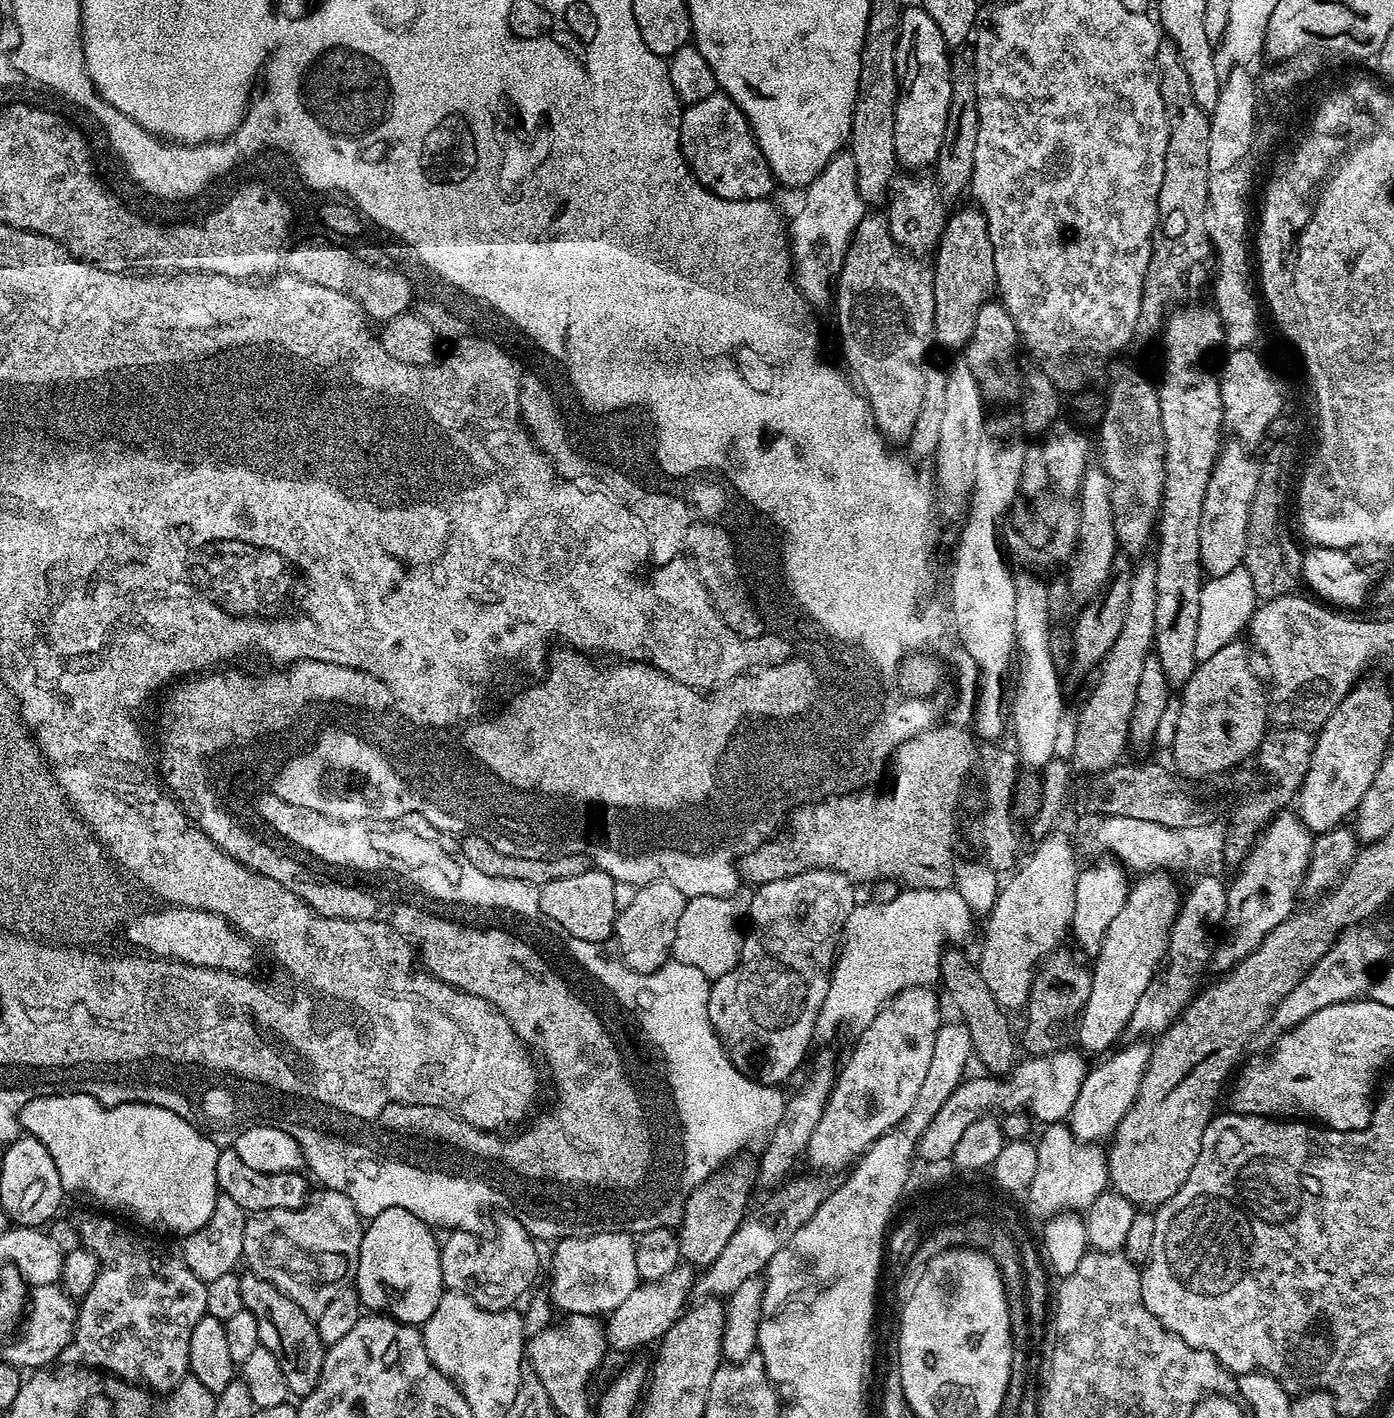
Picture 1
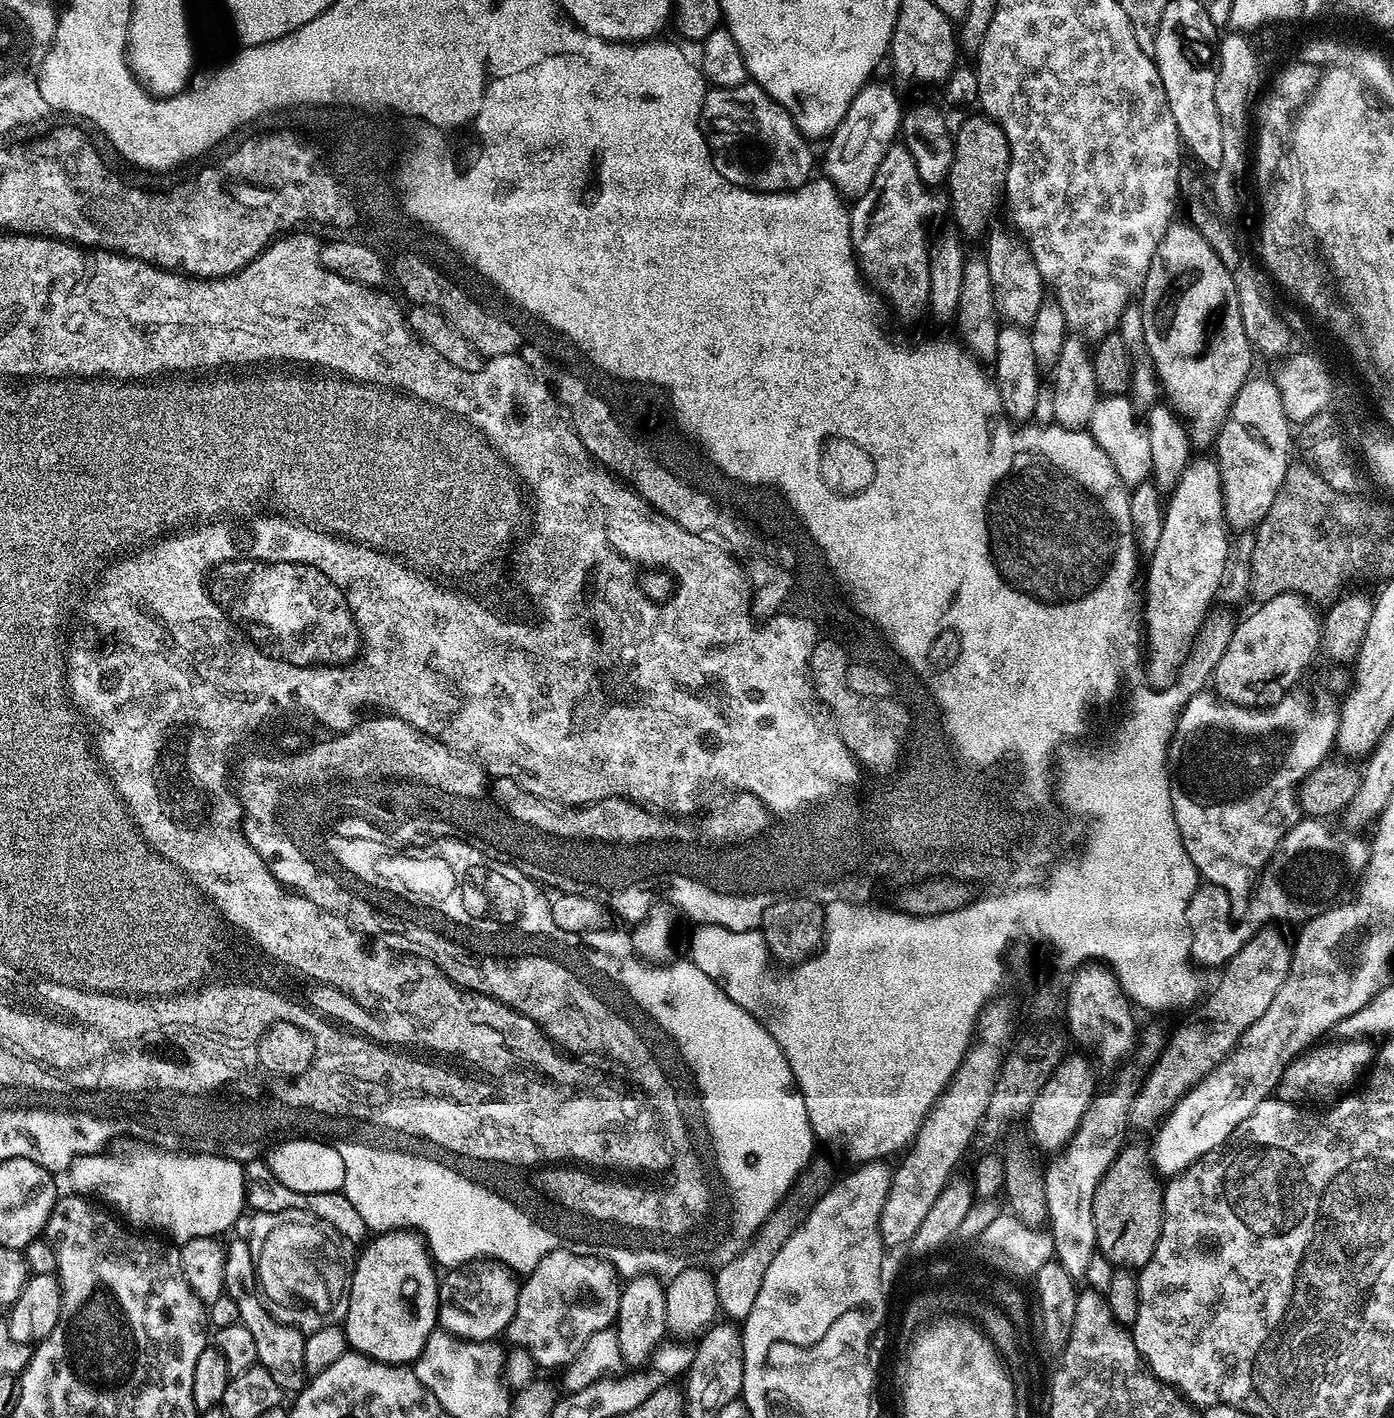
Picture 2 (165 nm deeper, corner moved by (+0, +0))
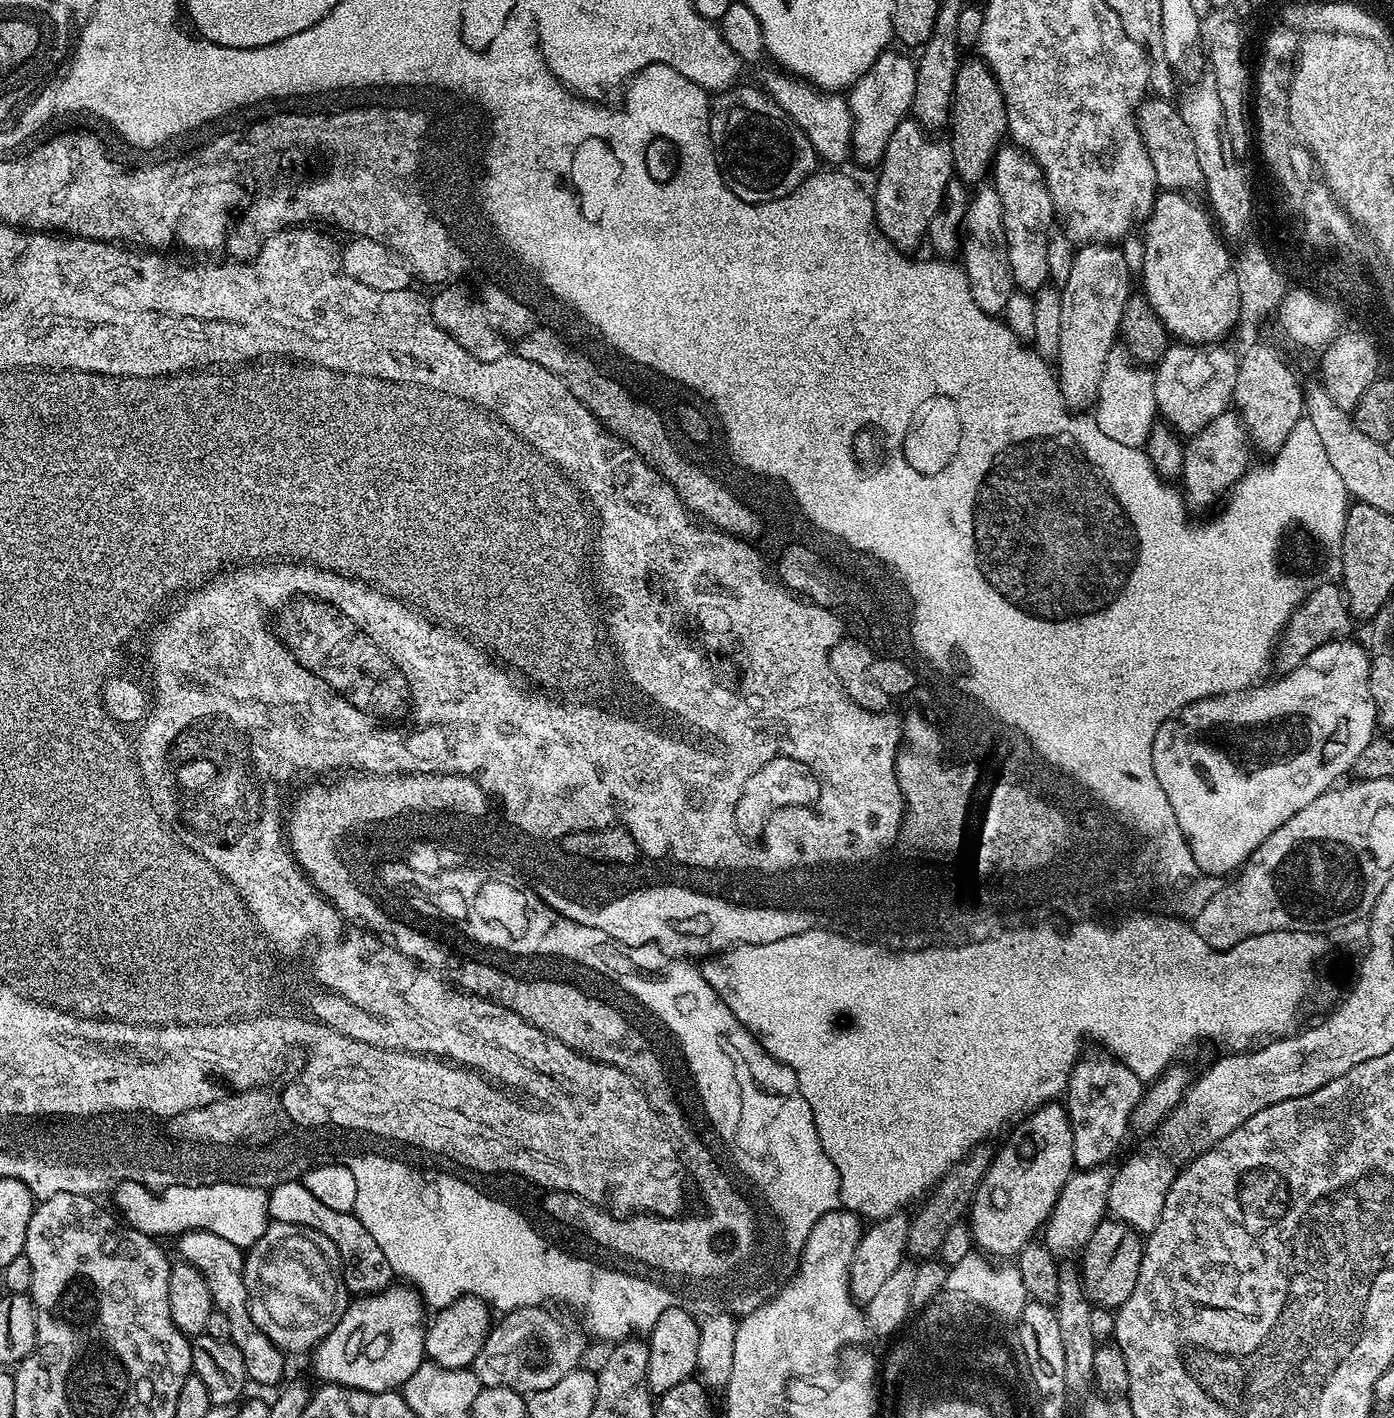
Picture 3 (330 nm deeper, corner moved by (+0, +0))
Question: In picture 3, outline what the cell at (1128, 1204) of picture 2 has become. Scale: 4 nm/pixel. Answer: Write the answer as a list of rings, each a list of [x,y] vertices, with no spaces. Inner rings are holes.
[[[1105,1218],[1098,1225],[1082,1252],[1084,1292],[1093,1305],[1119,1310],[1126,1302],[1126,1298],[1134,1294],[1134,1286],[1138,1286],[1144,1246],[1145,1241],[1141,1233],[1115,1218]]]

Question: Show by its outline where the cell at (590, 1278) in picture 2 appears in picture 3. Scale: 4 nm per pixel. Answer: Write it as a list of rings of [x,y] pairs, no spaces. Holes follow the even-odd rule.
[[[547,1307],[516,1308],[507,1313],[500,1325],[489,1331],[488,1338],[471,1371],[483,1387],[510,1387],[521,1394],[550,1390],[554,1382],[562,1382],[566,1374],[581,1367],[585,1333],[559,1320]]]

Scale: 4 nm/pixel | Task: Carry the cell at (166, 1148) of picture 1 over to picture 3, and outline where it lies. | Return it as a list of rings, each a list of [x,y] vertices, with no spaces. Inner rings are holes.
[[[125,1180],[115,1185],[114,1192],[116,1204],[120,1207],[119,1215],[131,1227],[153,1238],[176,1238],[183,1233],[199,1230],[213,1232],[214,1235],[220,1235],[232,1242],[234,1246],[247,1250],[254,1242],[258,1242],[258,1238],[262,1238],[270,1223],[269,1193],[249,1184],[179,1184],[163,1189],[162,1194],[157,1194],[145,1184]]]

